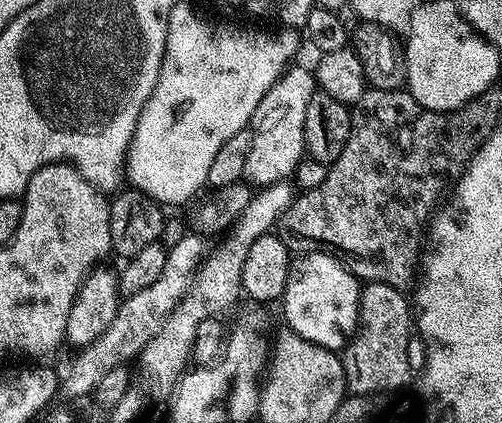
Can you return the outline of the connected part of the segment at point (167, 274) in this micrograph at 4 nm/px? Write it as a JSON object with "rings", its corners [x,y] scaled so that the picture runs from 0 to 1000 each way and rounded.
{"rings":[[[388,548],[369,551],[367,565],[349,586],[335,593],[331,634],[323,634],[323,652],[299,671],[299,681],[283,681],[283,690],[267,690],[267,700],[245,707],[231,730],[227,757],[195,804],[165,820],[159,837],[143,856],[135,887],[124,894],[124,931],[135,941],[159,941],[165,931],[181,934],[191,913],[227,870],[255,861],[255,853],[277,849],[279,835],[291,823],[311,787],[327,771],[327,759],[343,740],[343,730],[367,702],[375,678],[386,664],[386,650],[396,636],[410,600],[408,565]]]}

